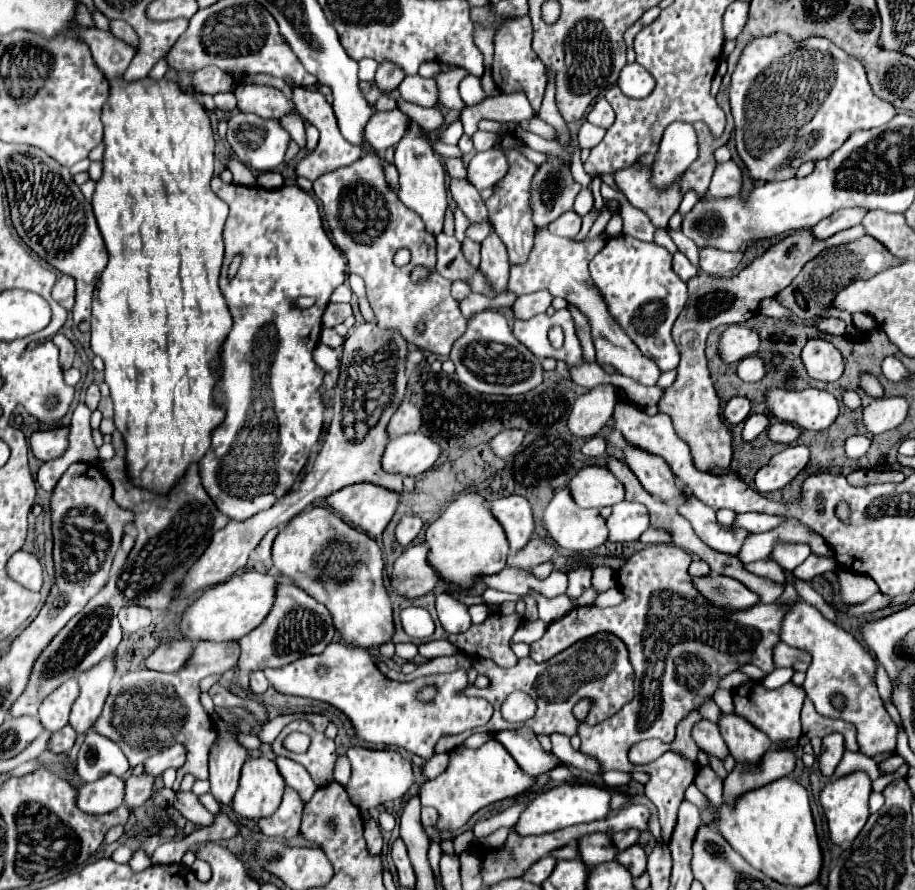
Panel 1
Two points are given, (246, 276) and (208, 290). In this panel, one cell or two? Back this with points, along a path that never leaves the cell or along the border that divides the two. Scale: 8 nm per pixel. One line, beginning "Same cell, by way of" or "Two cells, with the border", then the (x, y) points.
Two cells, with the border (222, 343), (227, 333), (232, 329), (233, 324), (229, 308), (223, 299), (219, 287), (219, 277), (225, 252), (222, 236), (224, 227)

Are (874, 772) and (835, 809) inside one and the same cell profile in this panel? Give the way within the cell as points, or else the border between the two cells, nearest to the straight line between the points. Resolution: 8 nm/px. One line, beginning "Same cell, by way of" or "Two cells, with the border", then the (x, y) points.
Two cells, with the border (833, 779), (842, 778), (846, 774), (863, 770), (873, 781)

